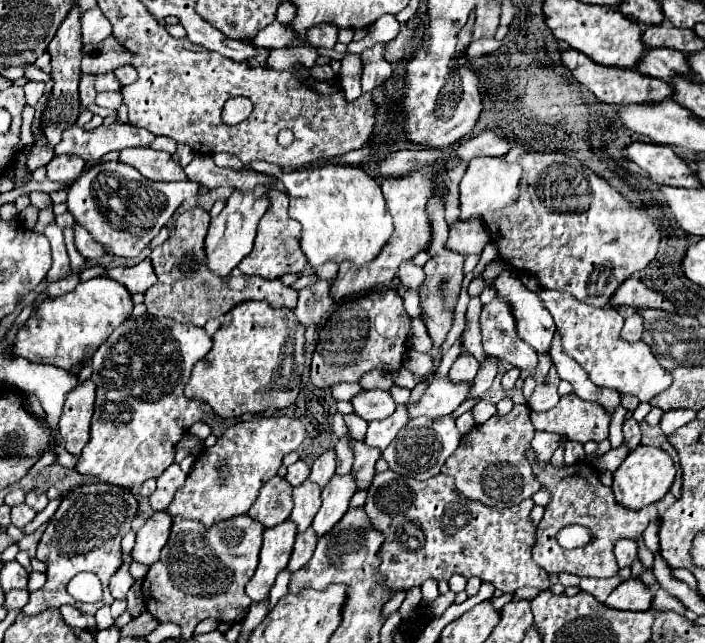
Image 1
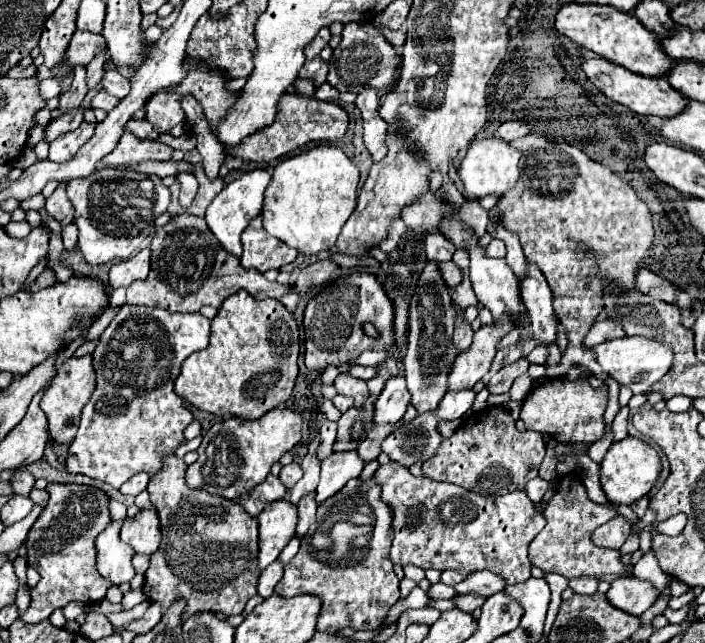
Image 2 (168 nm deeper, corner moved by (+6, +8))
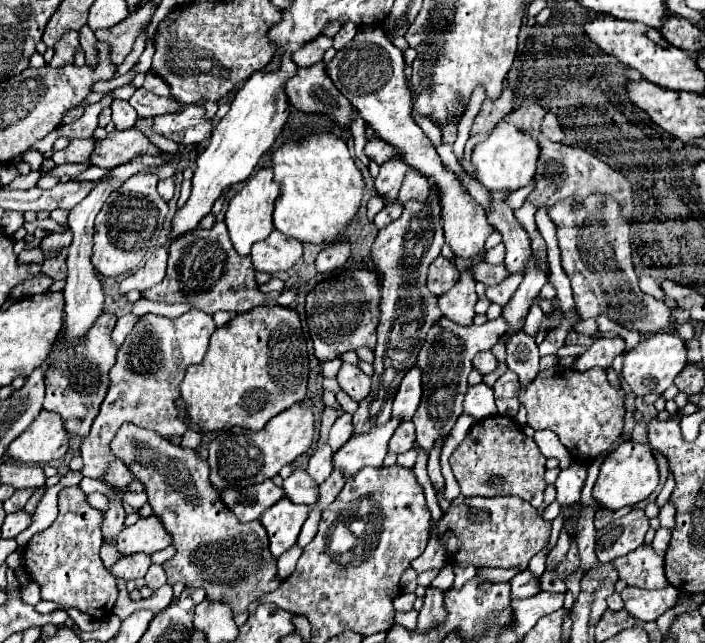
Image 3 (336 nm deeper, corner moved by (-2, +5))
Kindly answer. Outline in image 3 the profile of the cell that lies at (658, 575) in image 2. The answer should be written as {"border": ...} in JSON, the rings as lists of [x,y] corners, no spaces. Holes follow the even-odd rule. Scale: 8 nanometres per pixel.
{"border":[[[668,501],[659,512],[658,518],[660,520],[660,525],[673,530],[675,526],[675,513],[675,507]]]}

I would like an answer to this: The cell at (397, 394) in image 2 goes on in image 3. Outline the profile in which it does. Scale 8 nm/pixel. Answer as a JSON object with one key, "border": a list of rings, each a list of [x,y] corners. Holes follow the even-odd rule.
{"border":[[[414,366],[406,372],[406,376],[400,382],[398,394],[394,398],[392,414],[402,416],[404,420],[412,420],[420,404],[420,398],[422,398],[422,372],[418,366]]]}

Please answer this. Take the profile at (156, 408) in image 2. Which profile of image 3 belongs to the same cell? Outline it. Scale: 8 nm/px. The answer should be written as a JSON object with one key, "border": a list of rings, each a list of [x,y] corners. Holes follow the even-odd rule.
{"border":[[[192,308],[174,320],[154,314],[142,316],[142,320],[134,326],[132,334],[118,350],[118,360],[110,370],[110,388],[106,400],[102,402],[100,414],[96,416],[90,434],[82,442],[84,476],[110,476],[114,484],[134,482],[134,476],[130,476],[130,470],[122,466],[122,460],[110,454],[110,442],[122,422],[134,422],[142,428],[150,428],[164,438],[182,436],[186,432],[186,424],[178,418],[174,406],[176,398],[180,396],[178,384],[182,382],[186,368],[198,364],[204,358],[208,350],[208,340],[214,330],[216,324],[212,316],[198,308]]]}

